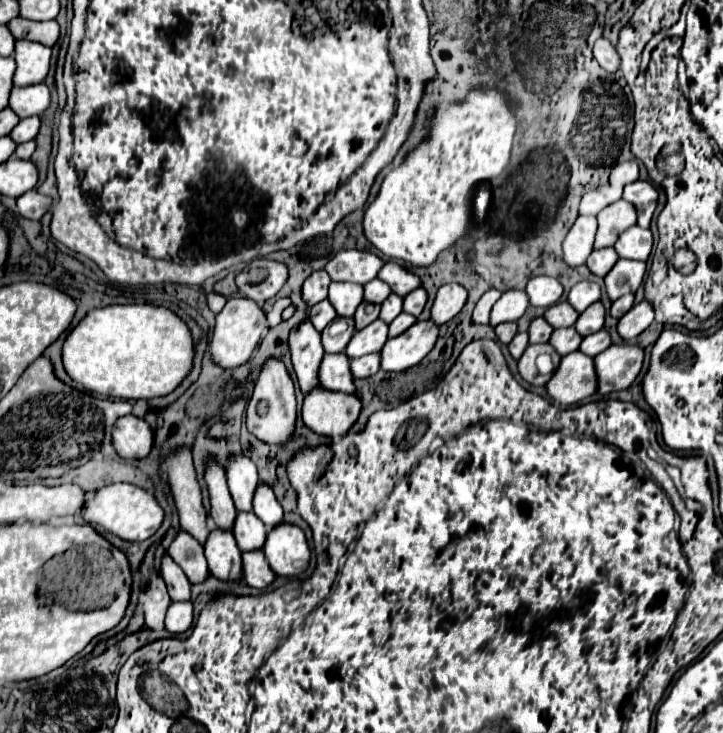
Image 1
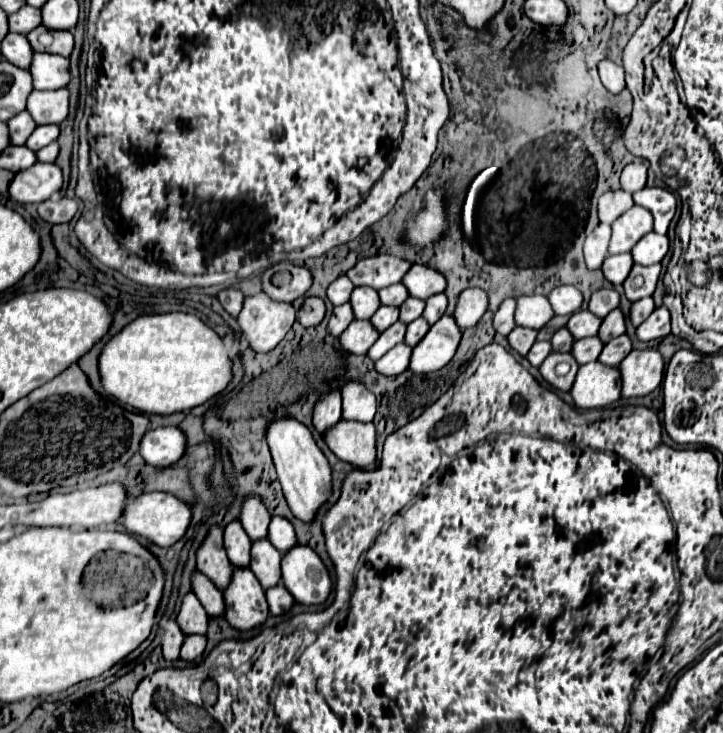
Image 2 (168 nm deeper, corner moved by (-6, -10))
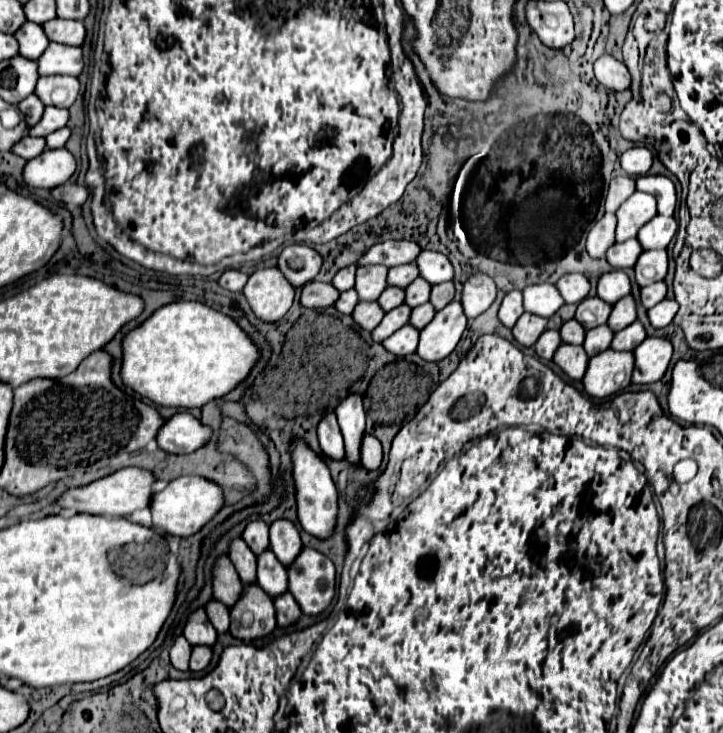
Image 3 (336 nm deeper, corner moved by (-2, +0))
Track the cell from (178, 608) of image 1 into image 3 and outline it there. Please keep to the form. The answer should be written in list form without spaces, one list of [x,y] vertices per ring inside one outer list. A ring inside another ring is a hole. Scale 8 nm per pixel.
[[[194,646],[192,658],[190,658],[190,670],[192,672],[204,672],[210,666],[210,660],[212,660],[212,648]]]

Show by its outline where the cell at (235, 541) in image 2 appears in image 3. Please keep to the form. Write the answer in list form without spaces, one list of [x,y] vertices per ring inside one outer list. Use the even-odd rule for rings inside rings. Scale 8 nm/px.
[[[242,538],[230,542],[230,560],[236,566],[244,586],[256,582],[256,554],[246,546]]]

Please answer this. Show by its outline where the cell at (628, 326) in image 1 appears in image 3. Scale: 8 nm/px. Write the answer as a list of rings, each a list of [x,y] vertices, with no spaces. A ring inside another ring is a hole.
[[[666,298],[666,300],[662,300],[660,304],[656,304],[654,308],[648,310],[648,318],[650,318],[654,328],[664,328],[674,320],[676,312],[678,312],[678,302]]]

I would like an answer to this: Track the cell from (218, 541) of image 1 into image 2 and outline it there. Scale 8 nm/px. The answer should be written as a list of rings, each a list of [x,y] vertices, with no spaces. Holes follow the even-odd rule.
[[[232,568],[230,584],[222,594],[226,604],[226,620],[238,630],[256,628],[270,614],[264,590],[248,568]]]

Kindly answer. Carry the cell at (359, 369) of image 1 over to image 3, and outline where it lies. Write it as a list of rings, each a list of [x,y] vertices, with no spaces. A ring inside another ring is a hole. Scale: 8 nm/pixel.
[[[406,324],[402,326],[400,330],[396,330],[392,336],[388,336],[382,346],[392,352],[394,356],[406,356],[406,354],[412,354],[416,352],[416,346],[418,346],[418,330],[412,326],[412,324]]]

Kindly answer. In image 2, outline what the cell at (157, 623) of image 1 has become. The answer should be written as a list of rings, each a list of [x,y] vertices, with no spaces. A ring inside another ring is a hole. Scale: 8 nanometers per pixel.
[[[164,620],[162,622],[162,652],[166,660],[176,660],[180,656],[180,646],[184,640],[184,632],[178,628],[176,620]]]

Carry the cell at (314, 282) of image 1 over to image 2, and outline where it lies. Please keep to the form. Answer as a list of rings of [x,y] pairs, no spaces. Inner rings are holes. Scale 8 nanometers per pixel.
[[[340,276],[340,278],[336,278],[336,280],[328,286],[326,296],[328,296],[328,300],[332,302],[332,306],[340,306],[340,304],[344,304],[344,302],[350,300],[350,292],[352,292],[352,290],[354,290],[354,284],[352,284],[346,276]]]

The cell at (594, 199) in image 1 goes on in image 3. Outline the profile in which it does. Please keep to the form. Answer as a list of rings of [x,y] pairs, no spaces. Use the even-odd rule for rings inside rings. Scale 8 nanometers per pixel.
[[[618,176],[614,178],[606,190],[606,196],[604,200],[605,213],[614,212],[620,208],[620,204],[630,198],[632,194],[636,192],[636,180],[630,178],[630,176]]]

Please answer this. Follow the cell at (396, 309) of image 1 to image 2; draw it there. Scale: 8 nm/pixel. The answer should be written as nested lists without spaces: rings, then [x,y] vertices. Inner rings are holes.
[[[408,298],[404,300],[404,304],[400,306],[400,322],[404,324],[410,324],[412,320],[416,320],[424,310],[424,302],[422,300],[416,300],[416,298]]]

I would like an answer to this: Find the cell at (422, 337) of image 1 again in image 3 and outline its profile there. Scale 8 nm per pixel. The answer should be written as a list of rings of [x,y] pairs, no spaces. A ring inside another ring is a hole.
[[[450,302],[444,306],[432,322],[420,330],[420,344],[418,354],[428,362],[438,362],[446,358],[458,344],[462,332],[466,328],[466,314],[460,302]]]

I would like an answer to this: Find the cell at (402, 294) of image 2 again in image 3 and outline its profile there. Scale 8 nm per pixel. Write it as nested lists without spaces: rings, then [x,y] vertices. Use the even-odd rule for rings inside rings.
[[[414,262],[402,264],[402,266],[396,266],[396,268],[390,268],[390,272],[388,272],[388,284],[390,284],[390,286],[406,288],[406,286],[412,284],[418,276],[420,276],[420,274],[418,274],[418,266],[416,266]]]

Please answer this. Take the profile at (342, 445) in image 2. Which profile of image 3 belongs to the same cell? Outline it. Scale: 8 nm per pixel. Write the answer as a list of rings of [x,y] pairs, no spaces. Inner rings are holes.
[[[366,434],[362,438],[362,466],[366,470],[378,470],[382,464],[382,446],[378,442],[378,438]]]

